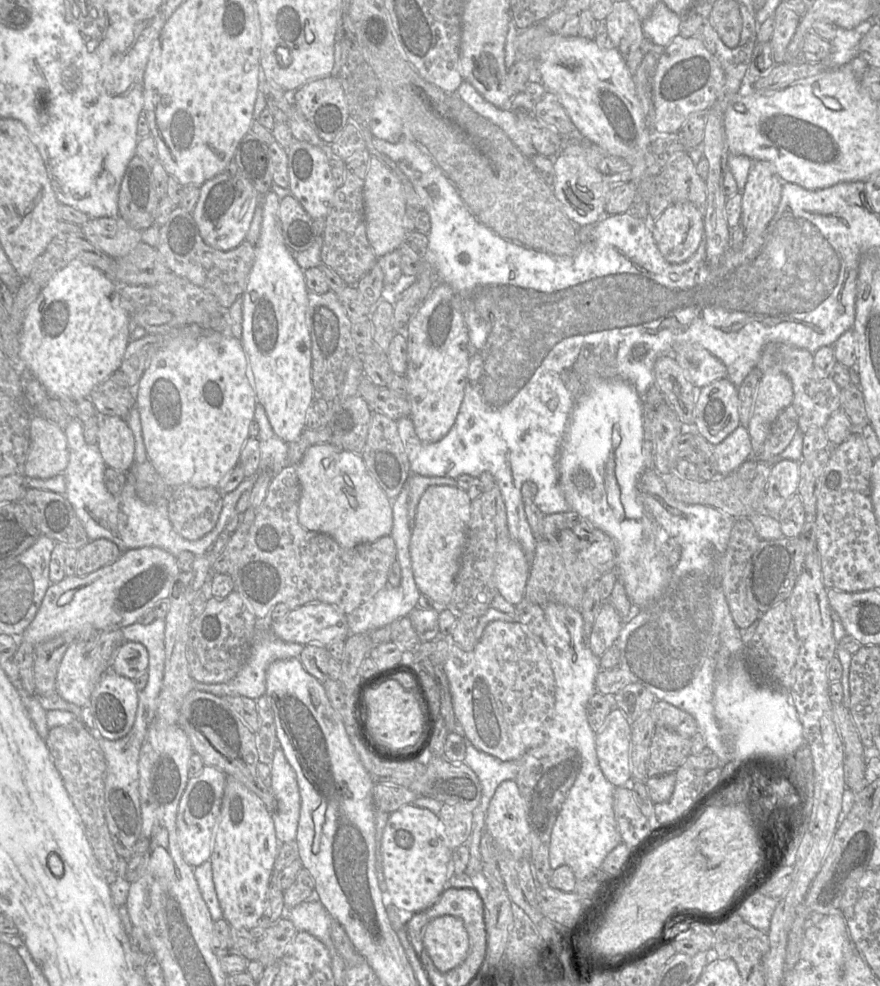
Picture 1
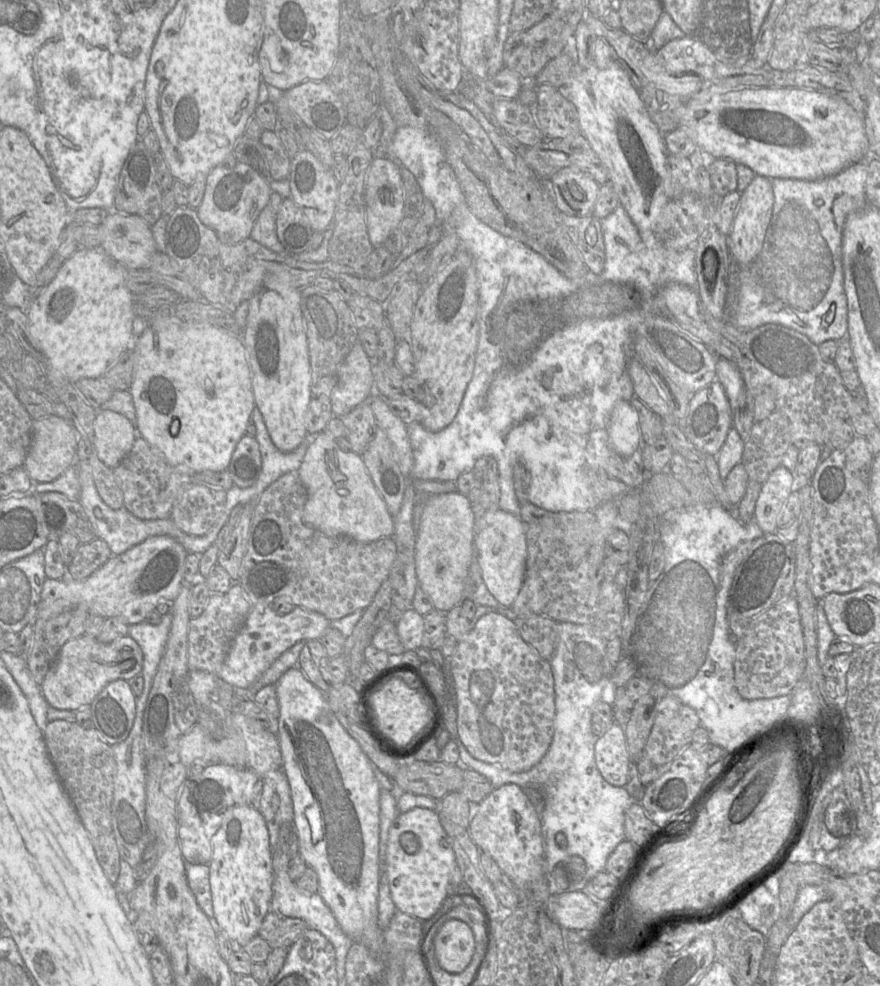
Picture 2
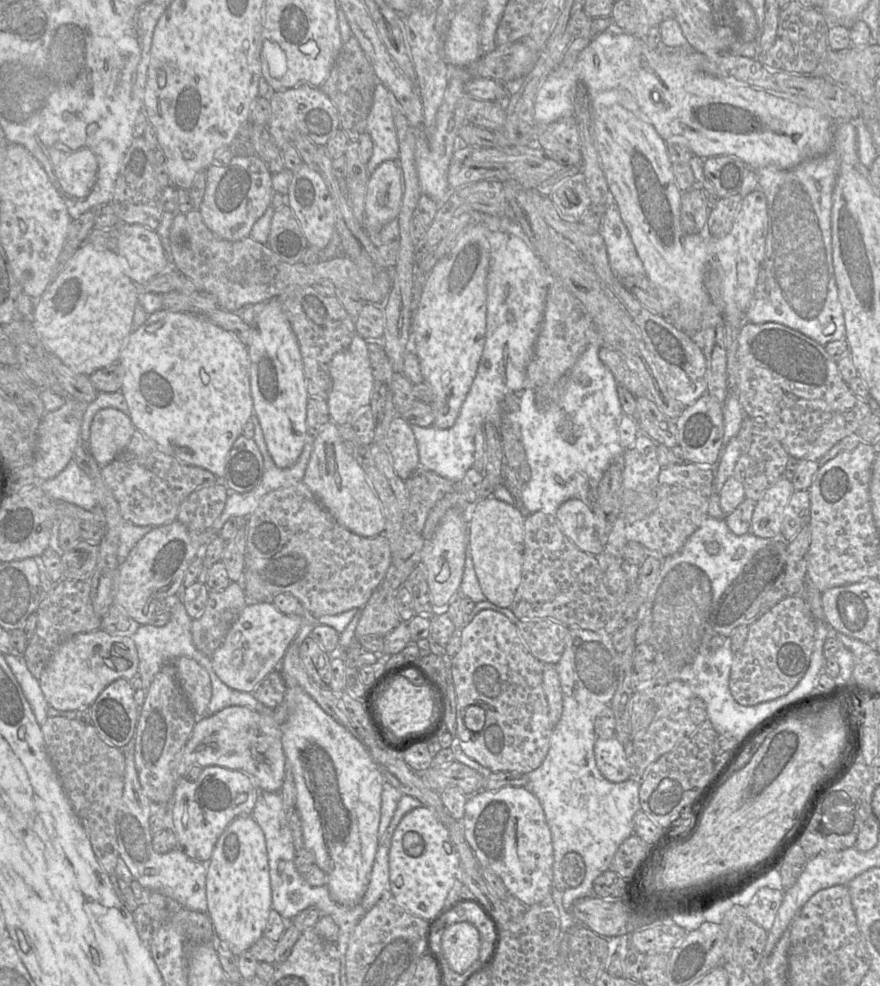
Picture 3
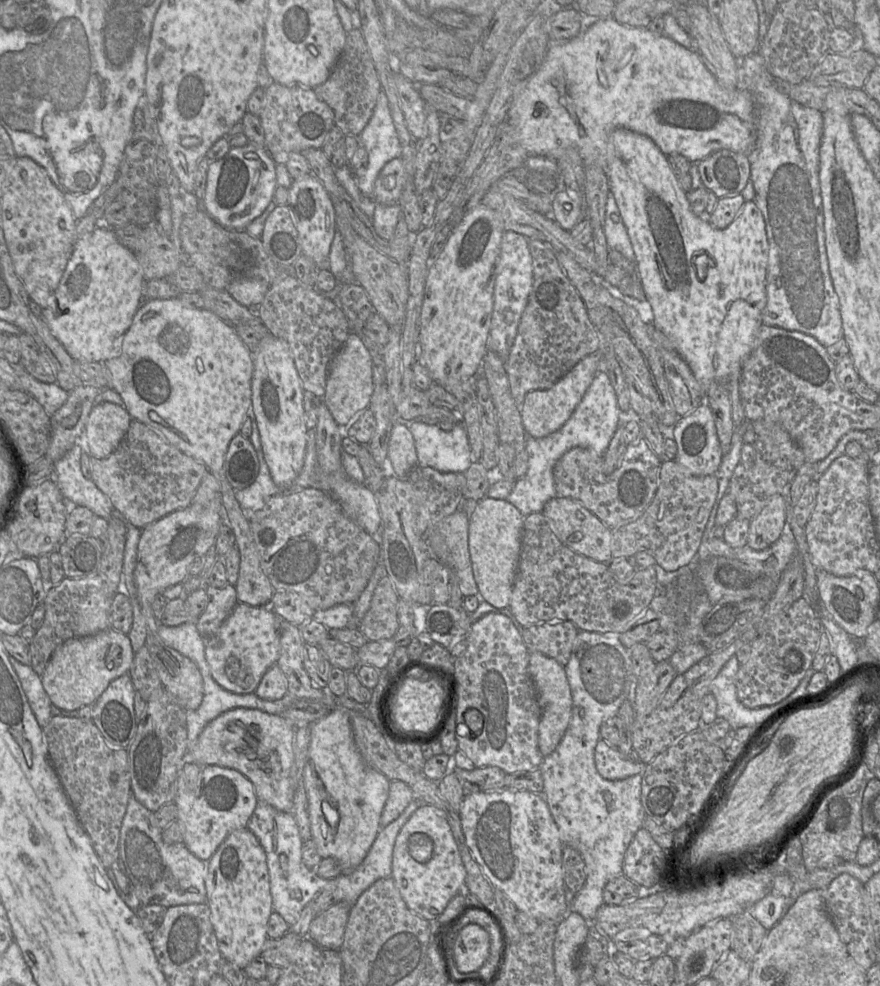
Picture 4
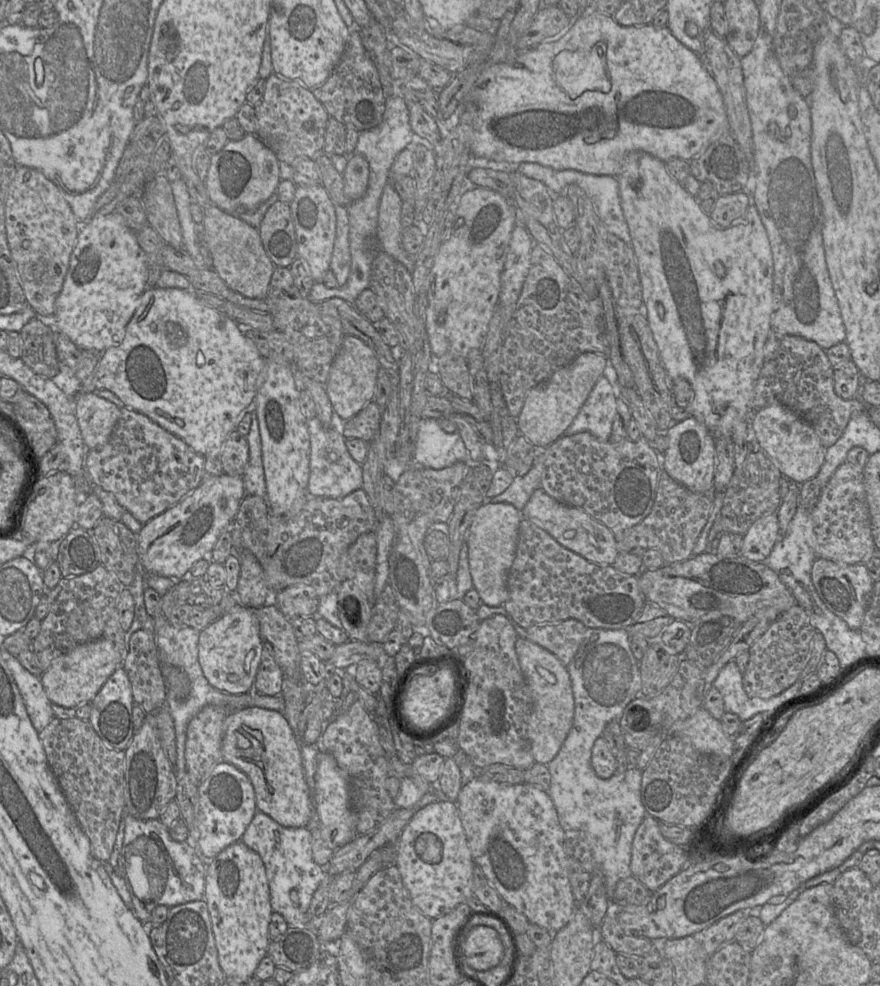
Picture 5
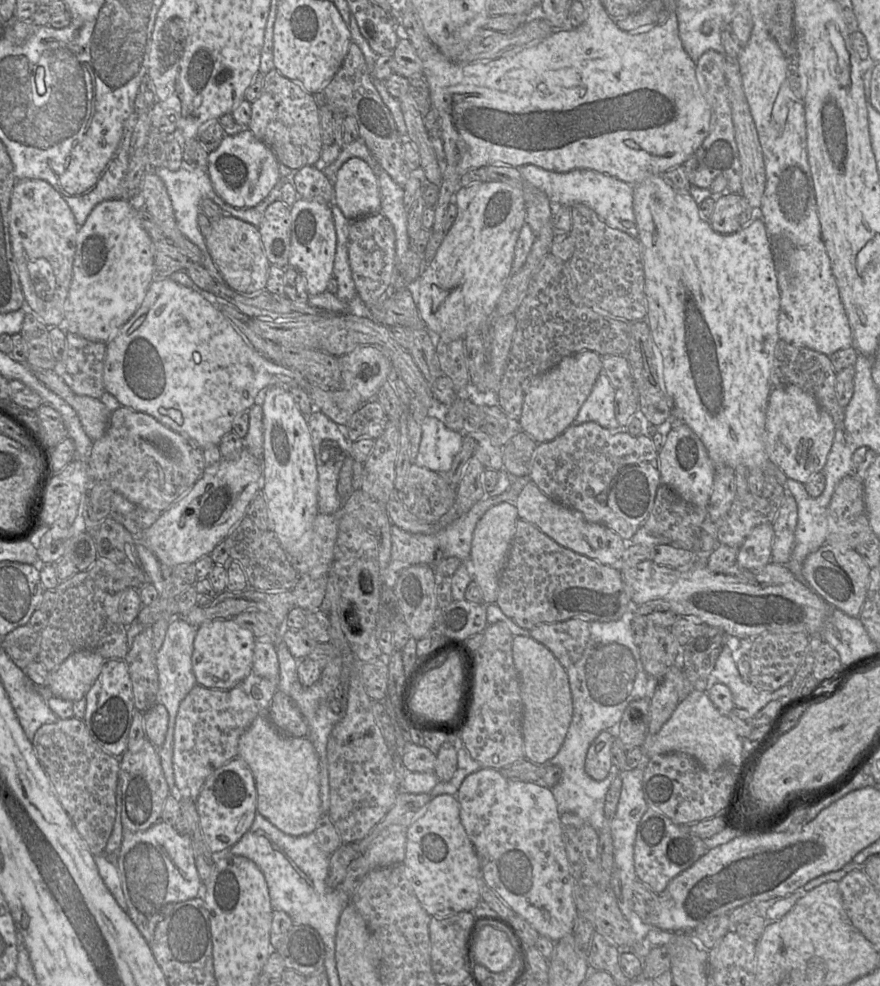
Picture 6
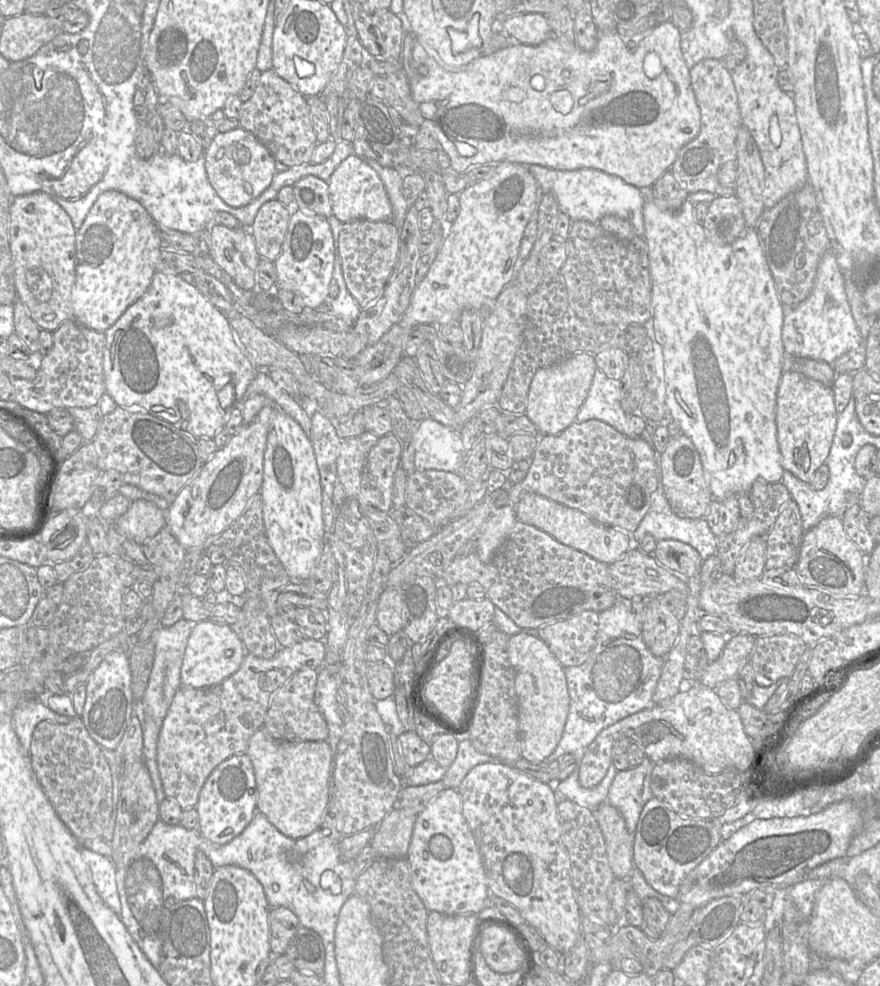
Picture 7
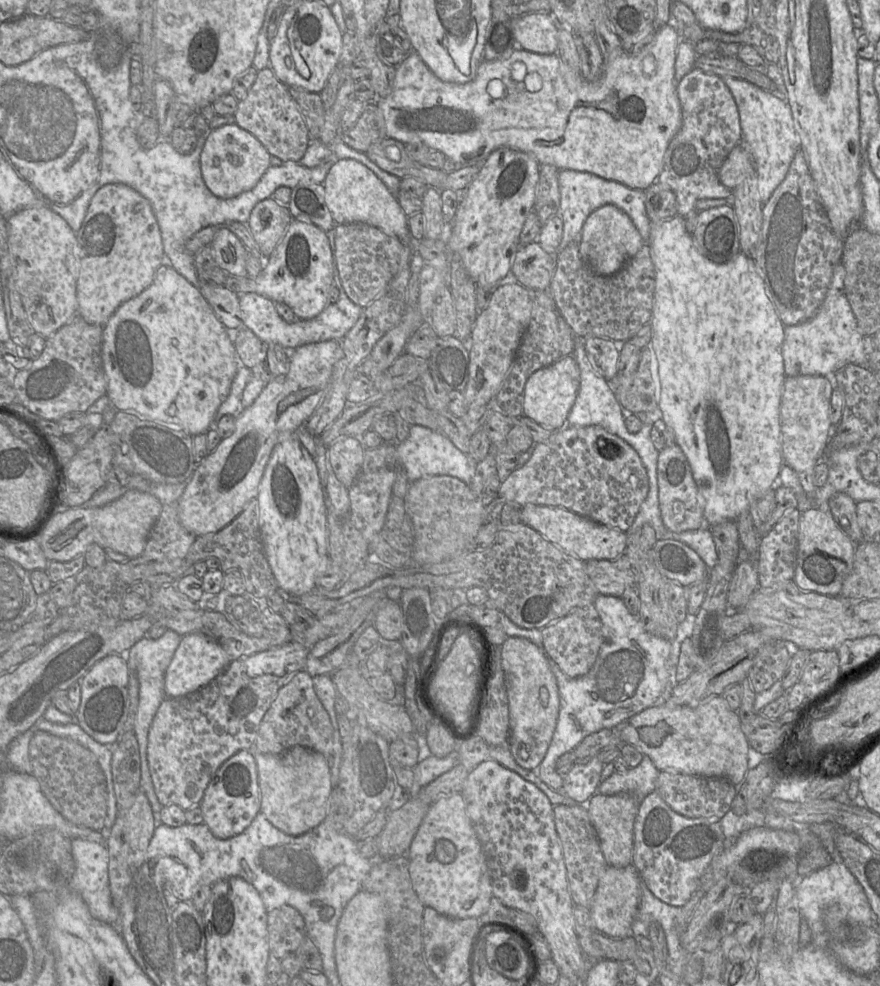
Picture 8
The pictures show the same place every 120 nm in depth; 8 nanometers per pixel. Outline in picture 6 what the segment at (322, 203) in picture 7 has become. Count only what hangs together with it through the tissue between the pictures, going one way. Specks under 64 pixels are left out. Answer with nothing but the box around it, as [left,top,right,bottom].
[291,165,334,204]

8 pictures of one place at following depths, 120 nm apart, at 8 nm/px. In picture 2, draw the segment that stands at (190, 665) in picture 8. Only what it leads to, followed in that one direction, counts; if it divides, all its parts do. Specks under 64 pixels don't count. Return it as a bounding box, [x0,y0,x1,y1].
[216,605,330,689]

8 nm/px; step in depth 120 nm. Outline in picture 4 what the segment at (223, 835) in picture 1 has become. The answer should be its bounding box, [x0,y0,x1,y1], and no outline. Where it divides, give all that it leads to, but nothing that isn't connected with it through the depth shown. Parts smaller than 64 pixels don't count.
[205,827,273,969]

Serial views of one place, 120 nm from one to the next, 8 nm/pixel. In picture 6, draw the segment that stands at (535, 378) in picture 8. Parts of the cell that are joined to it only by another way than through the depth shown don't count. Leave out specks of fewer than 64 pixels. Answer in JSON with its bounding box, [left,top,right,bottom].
[518,350,601,444]

